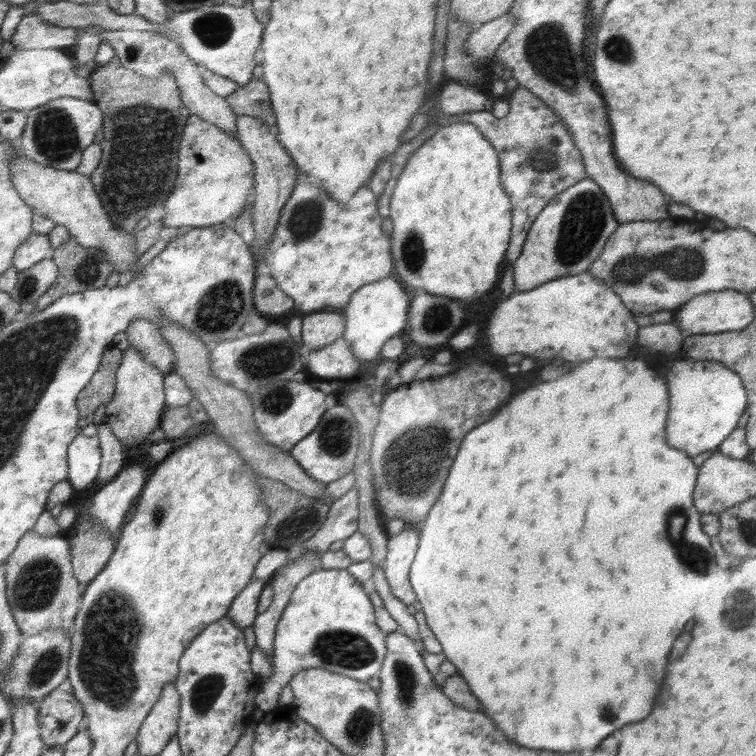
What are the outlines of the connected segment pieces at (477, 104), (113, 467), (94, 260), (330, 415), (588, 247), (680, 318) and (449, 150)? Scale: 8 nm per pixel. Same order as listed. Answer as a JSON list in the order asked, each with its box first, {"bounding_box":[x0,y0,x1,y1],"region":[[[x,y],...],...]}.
[{"bounding_box":[437,81,488,115],"region":[[[460,81],[446,84],[437,96],[444,115],[480,112],[484,110],[488,97],[474,85]]]},{"bounding_box":[97,420,125,484],"region":[[[103,420],[98,424],[97,435],[101,448],[102,464],[97,476],[97,484],[105,484],[114,480],[118,472],[124,467],[125,453],[118,438],[108,428],[108,421]]]},{"bounding_box":[37,238,114,312],"region":[[[71,238],[69,242],[58,248],[52,248],[52,252],[51,259],[56,263],[56,266],[59,266],[60,276],[54,286],[39,298],[37,312],[46,309],[47,306],[58,301],[64,295],[74,294],[76,291],[102,288],[105,286],[106,278],[114,271],[111,262],[105,259],[106,252],[102,252],[99,248],[84,248],[79,245],[76,238]]]},{"bounding_box":[289,399,359,485],"region":[[[333,399],[326,414],[318,421],[315,430],[302,438],[298,444],[291,448],[289,453],[310,478],[327,485],[329,482],[339,480],[353,472],[359,442],[357,420],[346,406],[340,406],[340,402]]]},{"bounding_box":[510,178,619,292],"region":[[[583,178],[569,187],[568,190],[548,201],[548,204],[536,215],[535,221],[530,225],[521,253],[510,264],[516,286],[515,292],[532,290],[532,288],[555,278],[574,276],[588,271],[590,265],[603,251],[610,234],[619,225],[607,196],[591,178]]]},{"bounding_box":[674,289,754,335],"region":[[[730,289],[699,294],[674,312],[674,319],[687,335],[718,334],[742,330],[752,322],[754,317],[754,307],[749,295]]]},{"bounding_box":[389,121,513,308],"region":[[[466,121],[441,126],[430,138],[423,142],[422,146],[414,151],[414,154],[410,155],[404,170],[397,178],[396,188],[392,192],[389,208],[390,220],[393,222],[393,231],[389,236],[391,238],[391,255],[394,263],[393,275],[406,288],[406,291],[411,294],[424,292],[432,293],[434,296],[448,296],[448,298],[458,300],[465,308],[470,308],[470,306],[476,306],[476,302],[494,286],[496,280],[500,280],[502,272],[504,272],[504,268],[506,268],[508,263],[505,258],[505,252],[510,242],[513,219],[511,202],[506,193],[504,193],[500,173],[500,163],[496,150],[494,150],[490,141],[478,130],[476,125]]]}]

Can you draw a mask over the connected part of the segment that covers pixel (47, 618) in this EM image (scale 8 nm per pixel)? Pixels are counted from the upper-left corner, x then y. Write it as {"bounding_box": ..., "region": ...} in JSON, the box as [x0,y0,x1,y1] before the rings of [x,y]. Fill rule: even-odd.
{"bounding_box":[4,532,86,638],"region":[[[30,532],[4,562],[7,598],[24,638],[44,629],[64,629],[70,636],[82,593],[86,590],[73,574],[72,560],[71,542],[60,536],[39,536]]]}

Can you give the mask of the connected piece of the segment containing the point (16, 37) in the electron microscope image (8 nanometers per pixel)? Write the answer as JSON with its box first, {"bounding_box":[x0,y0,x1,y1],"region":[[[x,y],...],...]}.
{"bounding_box":[10,11,83,51],"region":[[[27,11],[15,29],[10,42],[16,51],[61,49],[78,44],[83,29],[62,28],[46,22],[38,13]]]}

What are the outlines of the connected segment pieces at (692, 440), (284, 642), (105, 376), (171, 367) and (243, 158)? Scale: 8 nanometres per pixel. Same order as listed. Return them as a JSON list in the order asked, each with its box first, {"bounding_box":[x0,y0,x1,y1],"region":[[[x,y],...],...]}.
[{"bounding_box":[664,355,747,458],"region":[[[678,355],[667,357],[664,378],[670,392],[666,442],[672,448],[688,453],[691,458],[707,450],[717,451],[747,411],[747,392],[740,375],[720,362]]]},{"bounding_box":[256,569,387,708],"region":[[[346,569],[315,570],[296,585],[278,621],[273,642],[273,675],[259,688],[256,708],[277,708],[283,686],[289,685],[301,670],[320,668],[358,681],[379,676],[387,653],[386,635],[376,624],[373,604],[361,582]]]},{"bounding_box":[80,346,123,428],"region":[[[115,346],[104,354],[103,361],[91,381],[84,388],[84,394],[80,394],[80,411],[84,414],[84,428],[93,424],[94,414],[102,403],[108,403],[114,397],[116,381],[118,380],[118,367],[123,359],[123,352]]]},{"bounding_box":[125,318,175,376],"region":[[[139,318],[125,330],[130,347],[136,347],[166,376],[175,370],[175,356],[158,327],[148,319]]]},{"bounding_box":[162,114,255,231],"region":[[[191,114],[182,129],[175,187],[163,205],[166,211],[162,218],[163,228],[184,231],[194,227],[227,224],[251,199],[248,195],[255,181],[253,162],[236,137],[199,116]]]}]

